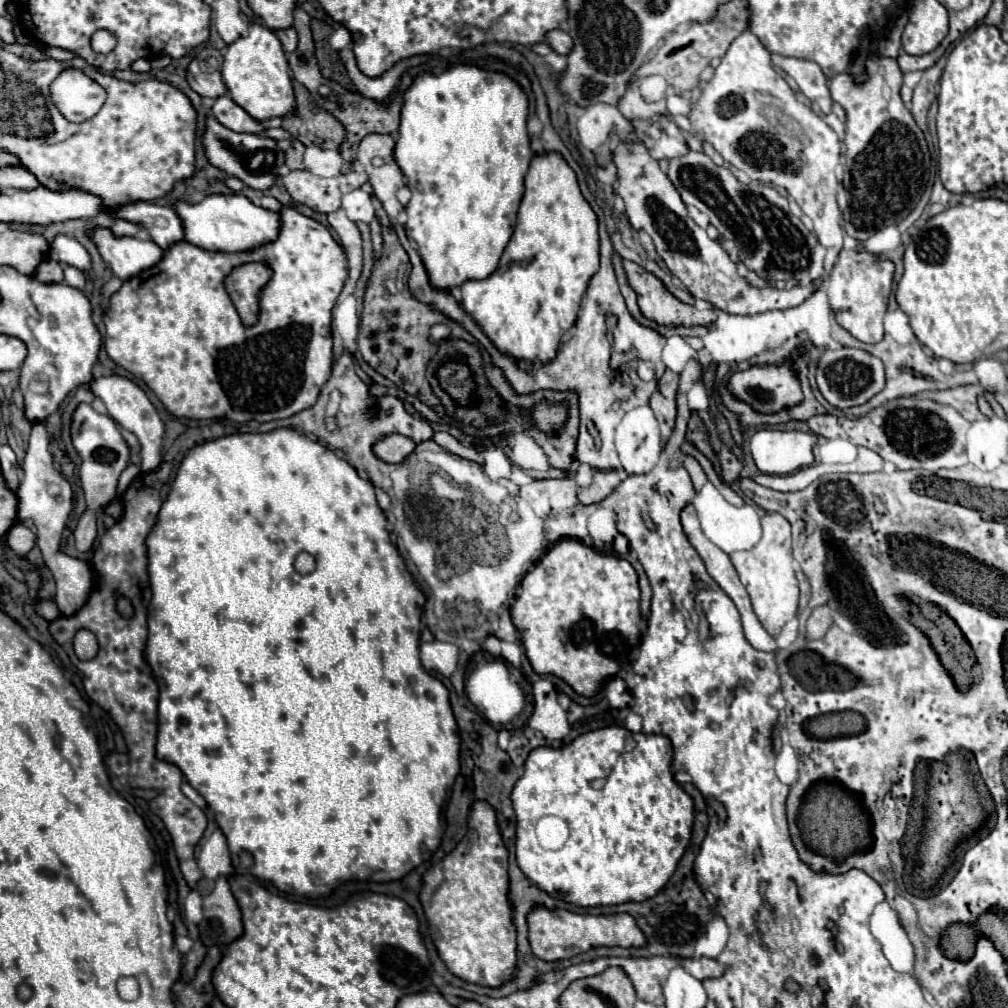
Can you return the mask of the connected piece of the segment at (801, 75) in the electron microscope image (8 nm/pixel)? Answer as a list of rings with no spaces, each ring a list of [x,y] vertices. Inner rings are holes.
[[[773,53],[771,61],[781,67],[787,75],[791,75],[795,79],[795,83],[799,85],[801,93],[811,101],[811,103],[819,103],[821,105],[821,113],[827,115],[831,113],[831,95],[829,89],[825,85],[825,75],[821,71],[821,67],[815,61],[807,61],[807,59],[795,59],[795,57],[783,57]]]

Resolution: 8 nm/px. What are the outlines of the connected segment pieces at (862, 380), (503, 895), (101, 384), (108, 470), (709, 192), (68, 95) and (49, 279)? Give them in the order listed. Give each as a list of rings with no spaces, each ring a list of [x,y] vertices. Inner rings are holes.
[[[851,347],[825,349],[819,359],[819,367],[817,367],[817,385],[819,385],[819,391],[823,393],[823,397],[833,407],[847,409],[847,407],[855,407],[855,405],[863,405],[875,393],[879,393],[885,385],[883,363],[877,357],[873,357],[871,353],[861,351],[861,349],[851,349]]]
[[[475,801],[469,815],[471,833],[443,861],[433,865],[423,877],[421,903],[429,919],[431,937],[441,959],[453,975],[483,987],[501,987],[517,975],[517,929],[513,925],[513,905],[509,905],[509,851],[501,839],[495,811],[485,801]]]
[[[119,375],[97,377],[97,379],[93,379],[89,385],[91,385],[93,395],[99,397],[99,399],[105,403],[107,413],[109,413],[123,429],[135,433],[137,439],[141,441],[142,473],[159,469],[159,465],[161,465],[162,462],[161,443],[163,443],[165,427],[163,427],[163,423],[161,423],[161,417],[159,417],[157,409],[153,407],[153,403],[149,401],[149,397],[145,395],[145,391],[143,391],[137,383],[133,383],[131,379],[119,377]]]
[[[81,403],[75,413],[73,413],[73,425],[71,425],[71,437],[73,437],[73,447],[81,455],[83,463],[79,469],[79,479],[81,487],[87,499],[87,511],[79,519],[79,525],[75,529],[75,545],[81,553],[87,553],[97,537],[97,527],[95,527],[95,513],[109,501],[115,499],[115,487],[119,481],[119,475],[123,469],[129,467],[131,457],[129,457],[129,445],[119,433],[119,425],[109,417],[109,415],[99,415],[93,411],[91,405]]]
[[[689,151],[689,155],[671,159],[669,161],[669,179],[679,191],[685,205],[695,205],[701,213],[709,217],[709,223],[717,227],[723,239],[733,239],[739,249],[739,261],[745,263],[749,271],[755,271],[763,279],[773,279],[777,285],[795,287],[795,285],[809,285],[811,281],[817,281],[823,275],[823,247],[817,243],[817,237],[813,237],[799,217],[791,215],[789,203],[785,197],[781,197],[771,185],[743,185],[735,179],[735,175],[727,167],[719,167],[713,163],[713,159],[705,153]]]
[[[67,69],[53,81],[51,99],[67,121],[81,123],[101,109],[105,91],[81,71]]]
[[[47,259],[39,265],[35,279],[41,283],[63,283],[63,267],[57,261]]]

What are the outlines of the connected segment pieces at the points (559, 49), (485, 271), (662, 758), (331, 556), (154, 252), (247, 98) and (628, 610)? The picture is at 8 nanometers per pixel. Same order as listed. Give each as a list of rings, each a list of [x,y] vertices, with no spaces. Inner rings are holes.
[[[561,29],[549,31],[549,33],[545,35],[545,43],[547,43],[555,53],[559,53],[559,55],[567,55],[567,53],[571,51],[571,47],[573,47],[571,37],[569,37],[565,31],[561,31]]]
[[[459,65],[459,67],[451,67],[447,69],[443,75],[419,75],[413,85],[409,87],[409,91],[405,93],[405,105],[401,109],[401,127],[399,127],[399,139],[395,145],[395,161],[401,167],[405,179],[407,179],[407,187],[411,189],[411,201],[405,207],[407,211],[407,223],[405,223],[405,233],[411,241],[415,241],[417,245],[417,253],[421,255],[423,263],[425,263],[425,271],[429,273],[429,281],[433,281],[435,289],[445,289],[451,291],[453,287],[461,287],[465,281],[477,281],[477,279],[485,279],[489,277],[501,259],[501,253],[505,251],[509,237],[513,233],[515,227],[515,217],[517,217],[517,209],[523,197],[523,177],[529,169],[529,161],[533,157],[531,149],[529,149],[529,135],[527,135],[527,97],[521,91],[521,87],[511,81],[507,75],[503,73],[493,73],[493,71],[483,71],[479,67],[473,65]]]
[[[605,727],[597,729],[585,735],[579,735],[575,741],[571,741],[565,747],[551,749],[551,747],[539,747],[529,753],[525,761],[525,773],[515,783],[515,789],[511,793],[513,809],[517,815],[517,863],[521,871],[545,893],[559,897],[567,903],[579,905],[579,907],[597,907],[597,905],[621,905],[625,901],[645,901],[657,893],[657,889],[663,889],[669,877],[675,873],[675,867],[689,845],[691,839],[691,827],[693,827],[693,799],[675,783],[673,769],[671,769],[673,749],[671,741],[663,735],[645,735],[645,733],[627,733],[623,727]]]
[[[275,429],[271,433],[247,433],[247,435],[229,435],[229,437],[221,437],[217,441],[207,441],[203,445],[197,445],[195,449],[191,449],[177,475],[175,481],[171,485],[169,497],[163,501],[163,507],[159,511],[157,523],[153,527],[153,531],[147,537],[147,549],[149,549],[149,579],[151,579],[151,589],[153,589],[153,597],[149,603],[149,639],[147,639],[147,649],[145,649],[145,657],[153,669],[153,677],[159,685],[159,735],[157,735],[157,757],[161,761],[173,763],[177,765],[185,779],[189,781],[189,785],[193,789],[199,791],[199,795],[207,801],[209,809],[215,813],[217,825],[219,829],[225,833],[231,855],[233,855],[233,865],[237,869],[239,867],[239,855],[241,853],[249,853],[253,857],[253,867],[249,869],[249,873],[261,881],[267,881],[271,885],[275,885],[279,891],[289,893],[289,895],[297,895],[297,897],[305,897],[305,899],[317,899],[317,897],[327,897],[331,895],[331,891],[335,891],[341,883],[345,881],[397,881],[401,877],[405,877],[407,873],[411,873],[413,869],[417,869],[423,861],[429,861],[433,857],[433,853],[439,849],[441,845],[441,837],[443,837],[443,817],[441,817],[441,809],[451,793],[451,785],[453,785],[453,777],[459,773],[459,733],[457,733],[457,721],[453,717],[451,711],[451,703],[449,703],[449,691],[447,687],[435,679],[433,675],[429,675],[421,661],[419,661],[419,637],[421,637],[421,605],[425,605],[425,593],[417,587],[415,579],[411,577],[411,573],[405,569],[405,563],[397,551],[397,547],[391,545],[389,541],[389,531],[387,531],[387,519],[383,515],[383,509],[377,505],[375,499],[375,487],[371,485],[371,481],[361,479],[357,475],[357,471],[345,461],[339,459],[333,451],[325,449],[323,445],[319,445],[317,441],[311,441],[309,437],[297,433],[295,429]],[[305,551],[309,555],[315,557],[315,571],[309,575],[301,575],[295,571],[293,561],[295,557]],[[409,677],[415,677],[415,683],[409,683]]]
[[[95,227],[91,239],[97,245],[103,261],[111,267],[113,275],[127,281],[129,277],[157,265],[161,261],[163,249],[153,241],[141,241],[135,237],[117,237],[111,229]]]
[[[251,25],[247,37],[241,37],[227,47],[221,73],[229,97],[239,107],[243,107],[255,121],[287,117],[295,113],[295,95],[289,77],[289,63],[277,35],[271,29],[263,25]]]
[[[561,539],[523,577],[519,595],[511,607],[511,617],[517,631],[521,631],[521,643],[535,673],[551,673],[569,683],[575,693],[593,697],[609,679],[621,671],[621,665],[629,661],[639,645],[639,601],[641,591],[637,573],[629,561],[617,559],[613,555],[603,555],[581,541]]]

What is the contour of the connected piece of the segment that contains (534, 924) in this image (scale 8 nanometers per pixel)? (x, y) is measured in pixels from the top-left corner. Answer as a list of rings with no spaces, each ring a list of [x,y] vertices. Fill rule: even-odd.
[[[537,907],[529,917],[529,943],[533,953],[543,961],[561,961],[571,959],[579,953],[589,951],[591,947],[641,947],[645,945],[645,935],[637,929],[637,923],[627,913],[617,913],[609,917],[595,915],[577,915],[565,909],[549,911],[545,907]]]

